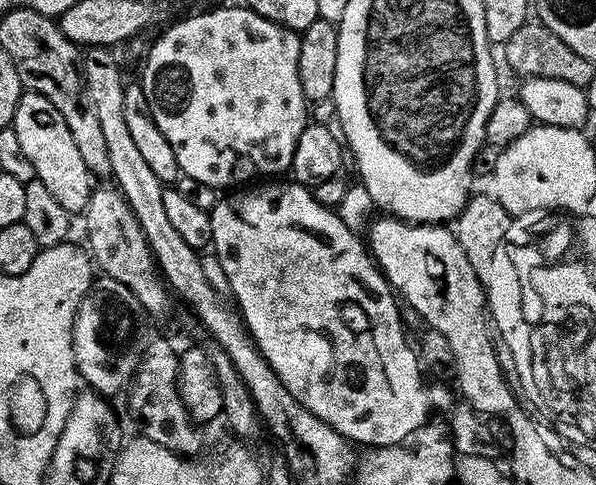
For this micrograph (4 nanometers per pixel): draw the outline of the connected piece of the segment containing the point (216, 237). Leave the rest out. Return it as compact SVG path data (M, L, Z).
M275 181L270 185L255 185L250 189L231 193L228 197L220 198L212 211L209 212L213 221L213 253L220 259L225 269L225 277L230 294L235 294L239 302L238 314L241 316L248 334L255 341L255 346L265 357L265 361L277 373L277 377L293 393L293 397L313 417L325 421L337 433L341 433L352 445L358 445L363 449L374 449L377 447L402 447L431 419L435 411L435 395L427 388L423 380L424 368L421 366L420 356L411 348L407 340L407 331L403 328L403 315L399 312L399 303L396 292L392 291L391 284L387 282L383 272L380 271L378 263L371 258L368 244L358 239L356 232L339 215L338 210L323 207L319 204L314 194L308 188L294 181Z

